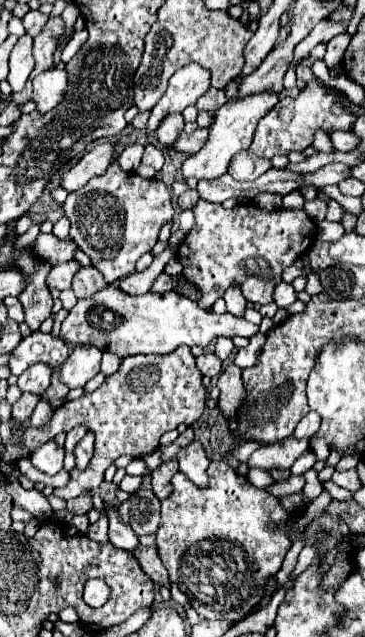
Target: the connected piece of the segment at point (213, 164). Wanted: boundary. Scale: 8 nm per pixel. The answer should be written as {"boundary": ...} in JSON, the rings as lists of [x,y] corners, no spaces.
{"boundary":[[[268,92],[246,96],[242,100],[226,102],[216,112],[216,118],[214,118],[214,124],[212,124],[212,130],[210,130],[210,138],[204,144],[204,148],[184,160],[184,164],[182,164],[182,178],[184,180],[188,180],[188,178],[214,180],[214,178],[220,178],[222,174],[226,174],[232,156],[242,152],[242,150],[248,150],[248,146],[250,146],[250,142],[254,138],[256,124],[262,118],[262,114],[270,112],[276,104],[278,104],[278,96],[276,94],[268,94]]]}

